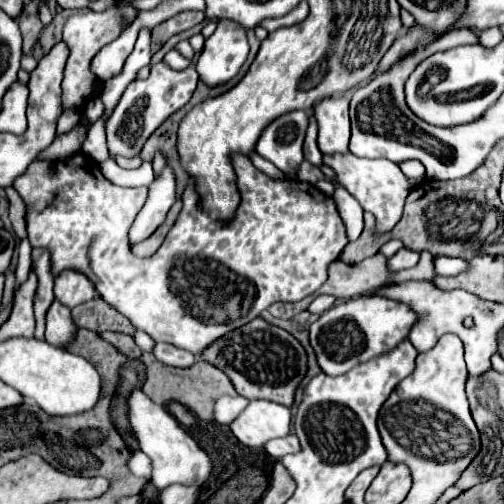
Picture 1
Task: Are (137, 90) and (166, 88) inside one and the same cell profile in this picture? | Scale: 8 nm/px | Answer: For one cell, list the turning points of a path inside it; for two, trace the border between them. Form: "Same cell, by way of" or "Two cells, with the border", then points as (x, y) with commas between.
Same cell, by way of (141, 87)

